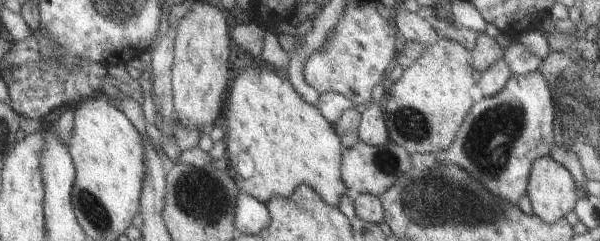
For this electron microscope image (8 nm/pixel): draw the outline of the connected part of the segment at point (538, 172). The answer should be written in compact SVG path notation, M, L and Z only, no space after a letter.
M551 155L533 161L527 194L533 214L541 217L544 223L555 223L571 212L579 199L577 192L573 175Z

